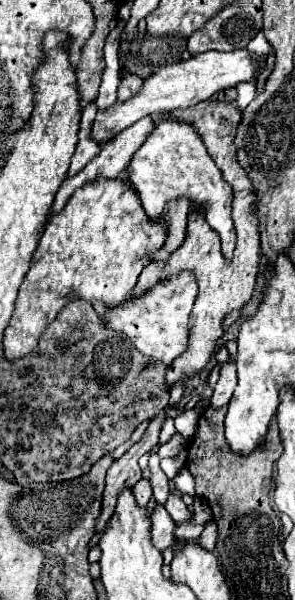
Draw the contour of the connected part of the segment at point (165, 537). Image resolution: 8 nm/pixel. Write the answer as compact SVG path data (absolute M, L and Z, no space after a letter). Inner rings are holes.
M156 505L152 513L152 543L160 551L164 551L166 547L170 547L172 539L174 539L174 521L164 509L164 505Z

